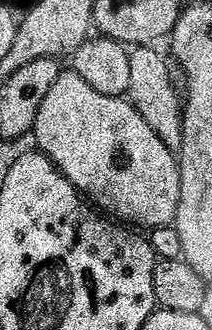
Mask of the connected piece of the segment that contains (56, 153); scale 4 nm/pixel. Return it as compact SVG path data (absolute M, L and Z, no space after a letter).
M72 69L63 70L56 85L48 89L44 105L40 105L32 139L38 142L37 150L58 166L61 178L66 178L67 180L63 180L75 192L83 191L88 198L95 199L90 201L97 204L103 212L106 210L107 216L138 229L169 227L177 220L180 205L180 169L175 152L171 144L160 138L152 129L152 125L148 125L148 121L140 117L133 103L125 98L117 99L104 93L96 93L96 89L92 89L92 85L84 81L84 77L80 77Z

